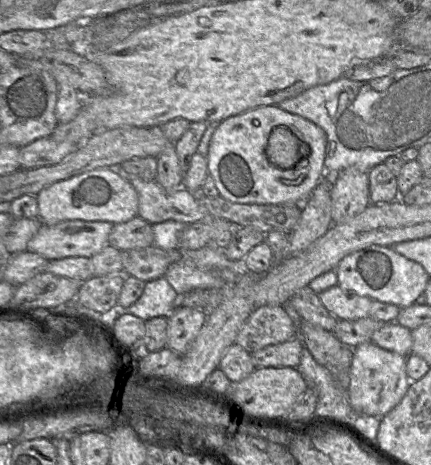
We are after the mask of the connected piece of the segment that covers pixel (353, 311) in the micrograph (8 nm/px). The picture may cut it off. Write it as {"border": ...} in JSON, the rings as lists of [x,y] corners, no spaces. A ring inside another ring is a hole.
{"border":[[[339,284],[317,295],[323,306],[338,320],[356,321],[370,317],[371,304],[375,301],[344,291]]]}

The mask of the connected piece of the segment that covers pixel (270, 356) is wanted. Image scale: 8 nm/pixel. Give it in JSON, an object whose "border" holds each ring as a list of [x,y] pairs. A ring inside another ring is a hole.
{"border":[[[299,337],[278,345],[268,346],[262,350],[250,353],[256,369],[258,368],[297,368],[304,348]]]}

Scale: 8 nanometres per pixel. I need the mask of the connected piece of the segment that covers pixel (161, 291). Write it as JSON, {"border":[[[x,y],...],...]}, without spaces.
{"border":[[[160,277],[155,280],[147,281],[142,295],[139,299],[132,304],[128,309],[123,310],[135,315],[144,321],[154,317],[168,318],[173,312],[179,301],[179,294],[175,291],[172,285],[167,281],[165,277]]]}

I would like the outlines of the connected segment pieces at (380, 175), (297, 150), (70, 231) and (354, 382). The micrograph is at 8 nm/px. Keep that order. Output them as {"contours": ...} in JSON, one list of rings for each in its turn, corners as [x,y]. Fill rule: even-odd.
{"contours":[[[[381,163],[368,171],[371,204],[389,204],[399,198],[396,176]]],[[[278,126],[269,136],[266,155],[273,166],[292,169],[302,159],[300,140],[288,127]]],[[[66,220],[55,225],[43,224],[28,242],[27,251],[37,253],[48,261],[68,257],[91,258],[108,245],[112,228],[113,224],[106,221]]],[[[372,342],[353,348],[347,391],[349,403],[356,415],[382,418],[402,400],[411,382],[406,372],[406,360],[407,357],[384,350]]]]}

